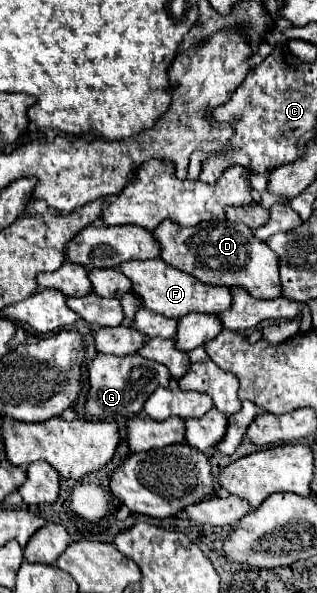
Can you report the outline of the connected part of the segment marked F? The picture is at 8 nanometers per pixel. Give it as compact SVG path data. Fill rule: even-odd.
M163 258L157 260L131 260L123 262L119 270L131 278L133 292L141 298L143 306L149 308L155 314L163 314L167 318L183 318L191 312L207 312L207 314L219 314L231 308L233 294L227 286L209 286L199 282L197 278L191 278L191 274L183 274L181 270L175 270Z

